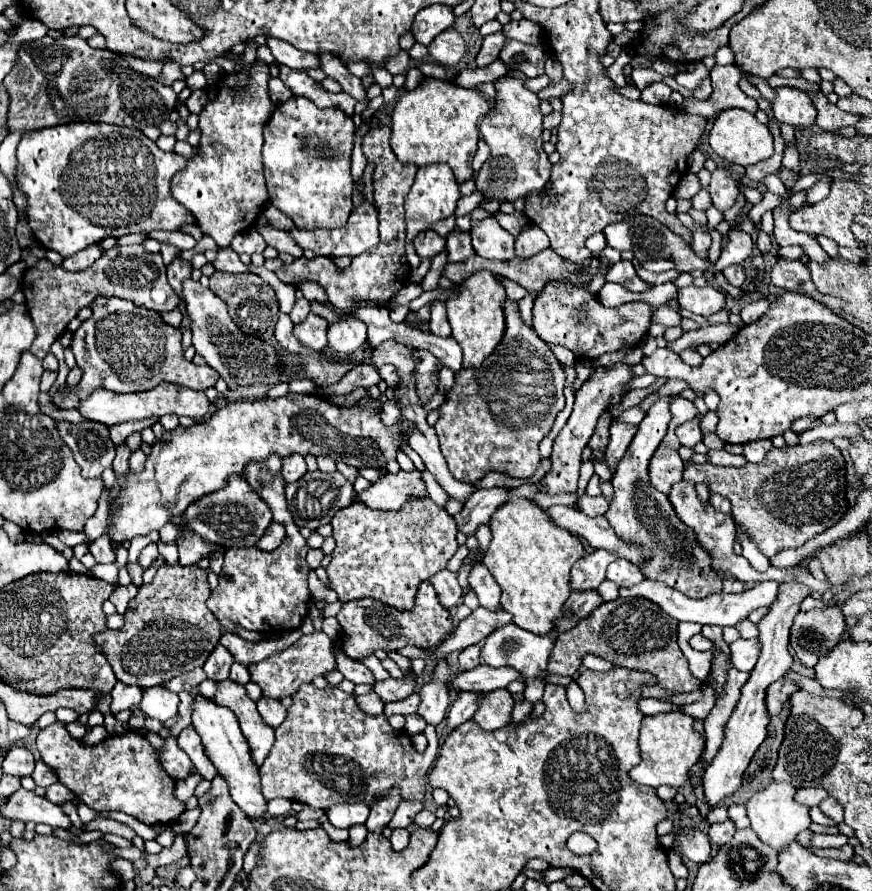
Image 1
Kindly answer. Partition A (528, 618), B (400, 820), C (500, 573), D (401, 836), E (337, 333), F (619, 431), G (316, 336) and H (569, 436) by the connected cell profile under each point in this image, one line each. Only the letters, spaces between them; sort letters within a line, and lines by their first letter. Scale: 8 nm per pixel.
A C
B
D
E
F
G
H

